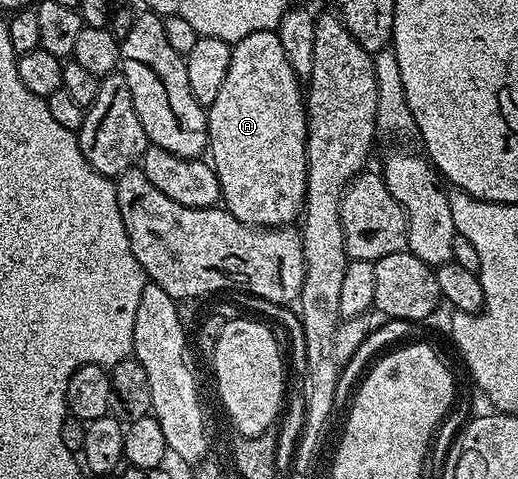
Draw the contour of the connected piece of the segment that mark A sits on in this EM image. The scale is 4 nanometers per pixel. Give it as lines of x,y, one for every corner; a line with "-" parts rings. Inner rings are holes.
275,31
252,32
252,36
233,43
224,88
220,88
206,112
210,137
208,161
218,177
224,209
245,226
289,227
306,204
306,103
303,87
298,85
300,79
294,74

